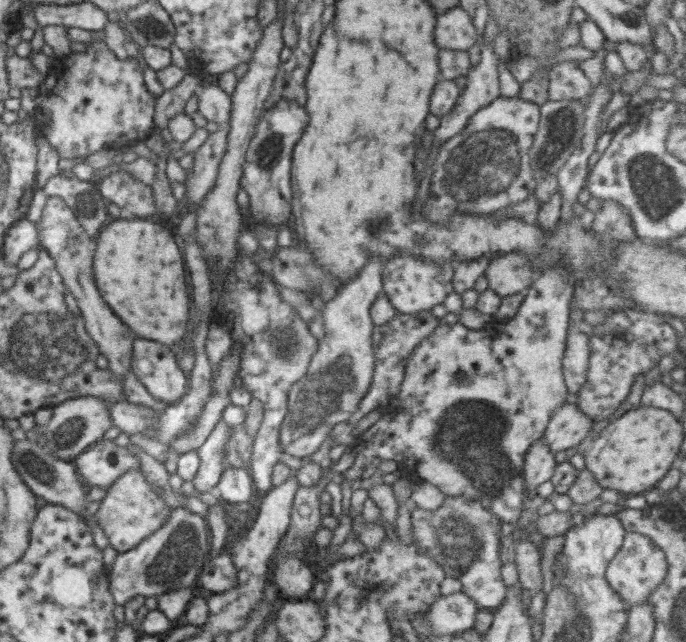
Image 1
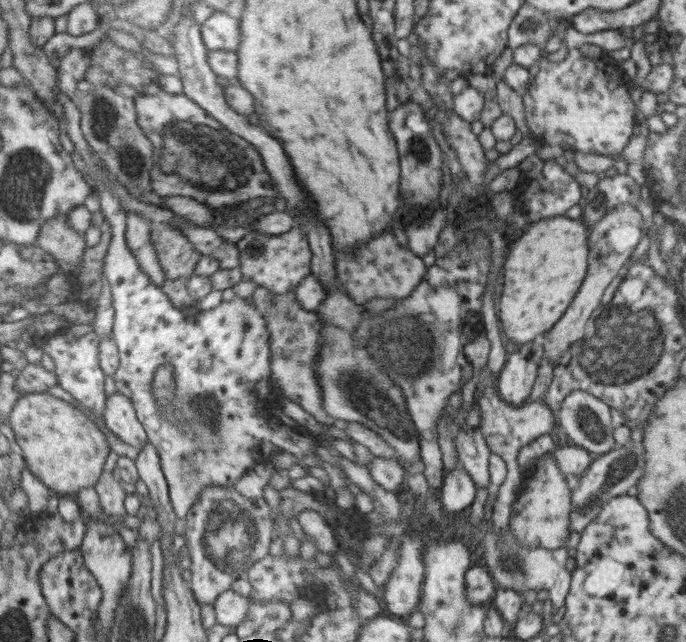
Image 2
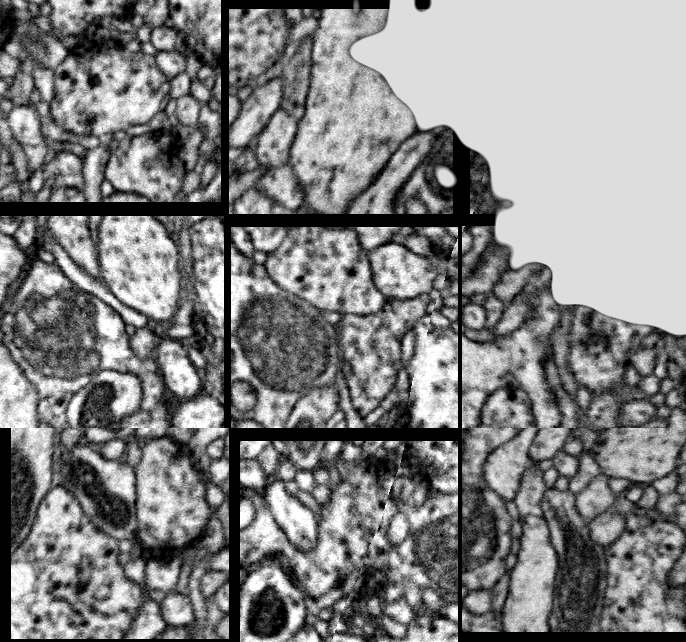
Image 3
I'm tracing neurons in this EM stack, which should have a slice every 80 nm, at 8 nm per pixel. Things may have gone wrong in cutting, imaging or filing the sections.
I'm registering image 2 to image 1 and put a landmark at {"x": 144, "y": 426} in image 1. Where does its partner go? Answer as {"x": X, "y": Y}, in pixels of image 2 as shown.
{"x": 536, "y": 426}

